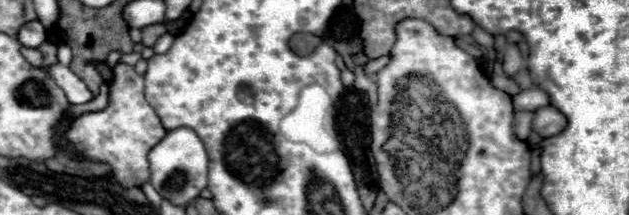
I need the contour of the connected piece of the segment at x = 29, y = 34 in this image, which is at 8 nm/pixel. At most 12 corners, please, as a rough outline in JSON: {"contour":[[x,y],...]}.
{"contour":[[29,21],[17,39],[25,47],[39,47],[45,41],[45,27]]}

